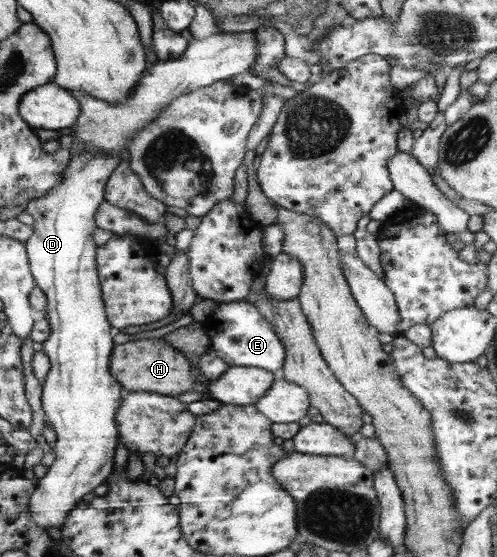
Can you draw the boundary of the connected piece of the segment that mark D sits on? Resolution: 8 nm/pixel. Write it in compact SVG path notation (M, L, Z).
M237 32L213 34L205 39L192 38L188 40L188 48L183 55L173 60L159 60L145 70L137 88L131 98L124 103L111 104L91 96L91 93L73 91L73 95L80 101L80 116L73 125L71 142L79 141L85 145L85 150L79 151L77 156L70 156L68 172L65 180L53 187L48 195L40 199L31 200L26 205L25 212L35 219L33 234L25 242L28 260L31 262L32 274L36 278L36 286L46 296L45 308L51 332L42 351L49 357L50 371L42 380L41 404L46 419L56 432L56 444L48 461L48 471L44 477L36 479L36 490L33 491L28 507L32 513L32 520L36 521L46 531L52 526L63 527L75 505L85 494L95 490L99 484L107 483L108 477L114 470L114 454L119 442L119 415L123 404L123 386L111 371L112 351L115 350L113 337L116 330L111 326L106 315L102 288L97 274L96 250L93 233L97 230L96 215L100 205L107 200L107 184L112 173L120 167L119 152L127 150L128 142L133 134L141 131L146 124L153 122L160 112L179 98L182 94L196 88L208 87L210 84L231 79L237 74L251 70L256 62L257 46L255 34L257 32Z

